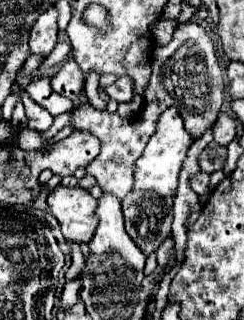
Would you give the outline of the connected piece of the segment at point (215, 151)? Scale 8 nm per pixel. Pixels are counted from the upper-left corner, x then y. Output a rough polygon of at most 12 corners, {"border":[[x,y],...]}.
{"border":[[210,142],[200,154],[200,168],[216,172],[224,168],[228,150]]}

